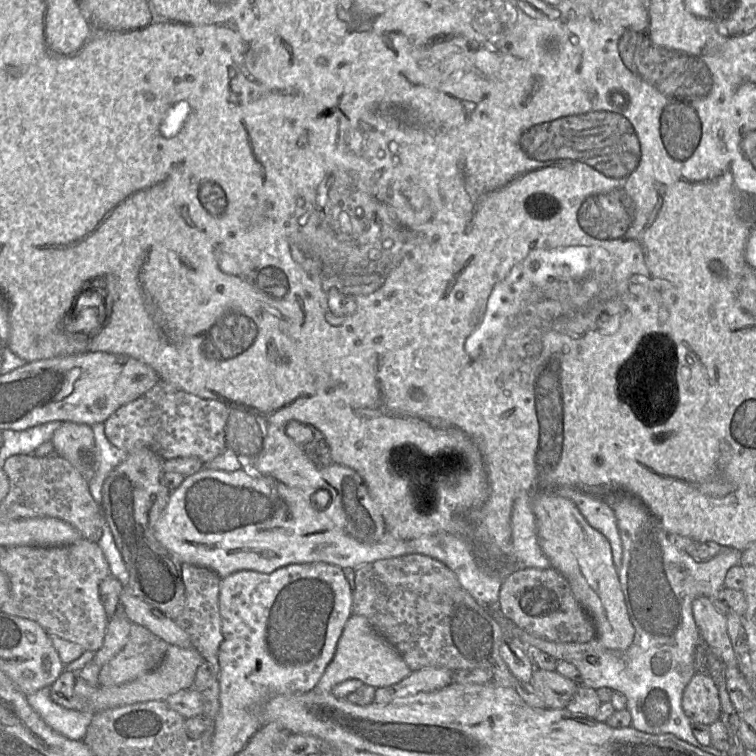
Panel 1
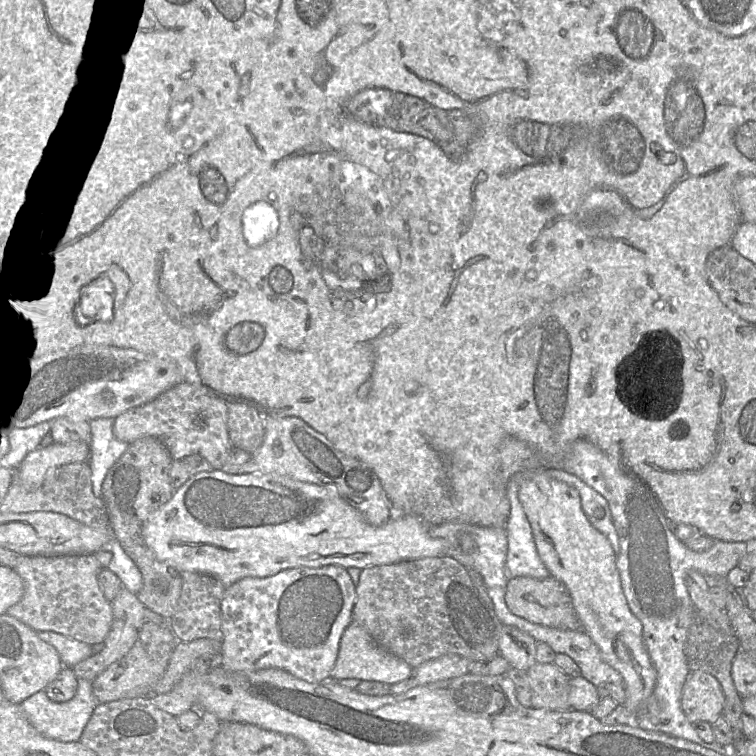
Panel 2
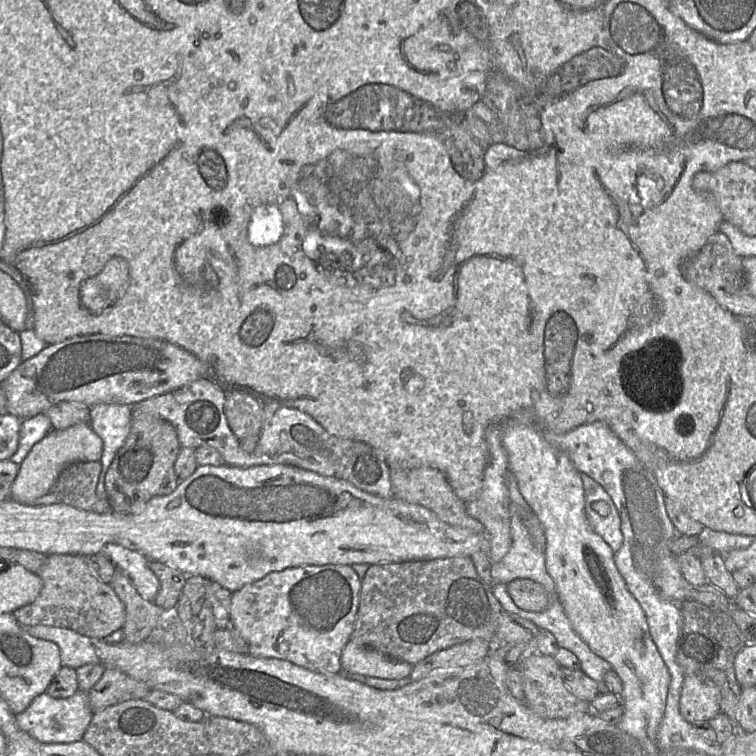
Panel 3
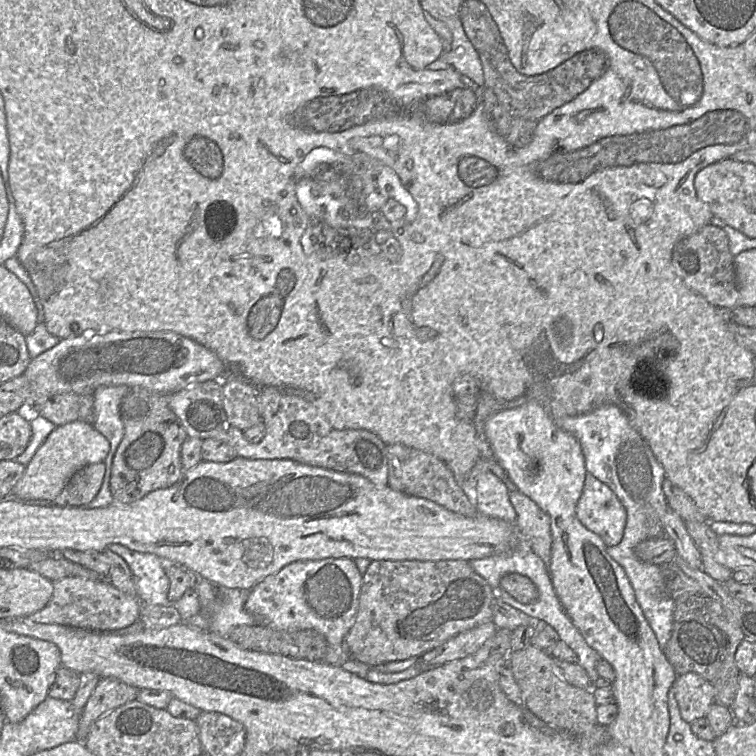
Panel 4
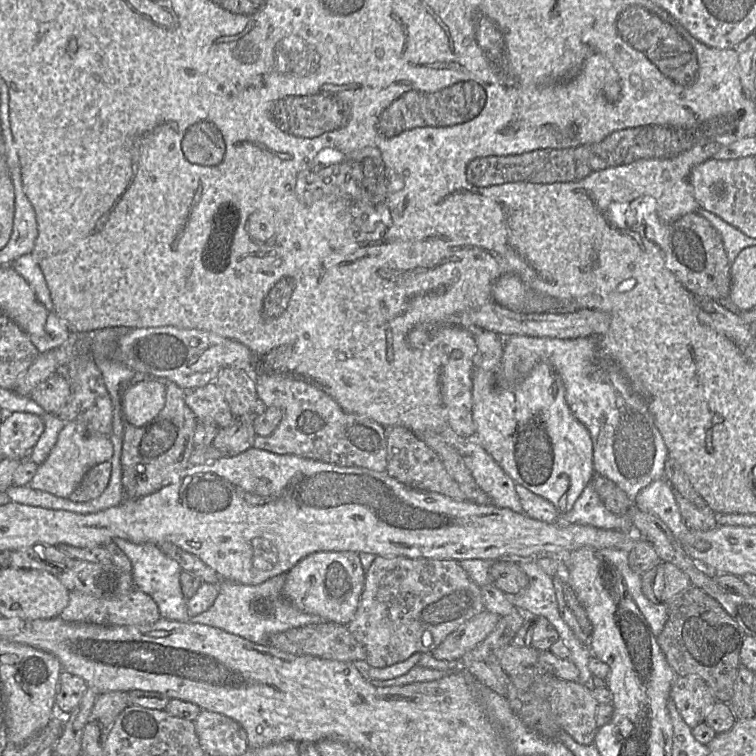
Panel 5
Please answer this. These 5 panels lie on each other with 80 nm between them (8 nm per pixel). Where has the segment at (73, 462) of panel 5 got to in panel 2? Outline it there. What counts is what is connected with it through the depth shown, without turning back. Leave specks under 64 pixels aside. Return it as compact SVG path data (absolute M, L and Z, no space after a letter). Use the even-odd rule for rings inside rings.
M53 442L26 455L19 467L19 480L26 489L33 491L43 484L50 469L72 462L88 461L89 457L90 445L85 442Z

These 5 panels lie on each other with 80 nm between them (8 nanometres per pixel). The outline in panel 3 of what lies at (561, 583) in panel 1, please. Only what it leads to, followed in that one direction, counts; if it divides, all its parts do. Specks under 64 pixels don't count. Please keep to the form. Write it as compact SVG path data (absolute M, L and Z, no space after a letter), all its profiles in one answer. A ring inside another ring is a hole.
M527 578L510 581L507 589L514 603L526 611L542 612L549 607L552 600L542 584Z

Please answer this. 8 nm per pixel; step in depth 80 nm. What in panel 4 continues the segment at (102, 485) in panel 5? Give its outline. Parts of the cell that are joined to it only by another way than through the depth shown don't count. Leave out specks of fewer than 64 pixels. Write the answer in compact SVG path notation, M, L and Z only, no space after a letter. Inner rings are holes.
M104 462L89 464L69 479L61 493L52 500L59 507L82 507L98 494L103 483L106 466Z

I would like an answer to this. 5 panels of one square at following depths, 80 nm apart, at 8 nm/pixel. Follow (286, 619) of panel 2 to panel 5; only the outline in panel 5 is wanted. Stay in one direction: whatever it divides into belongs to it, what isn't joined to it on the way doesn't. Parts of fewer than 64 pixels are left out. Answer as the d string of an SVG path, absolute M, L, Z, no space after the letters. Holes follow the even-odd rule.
M320 551L299 561L285 574L282 597L298 609L317 615L324 622L348 625L353 619L362 591L365 571L359 554L351 551Z

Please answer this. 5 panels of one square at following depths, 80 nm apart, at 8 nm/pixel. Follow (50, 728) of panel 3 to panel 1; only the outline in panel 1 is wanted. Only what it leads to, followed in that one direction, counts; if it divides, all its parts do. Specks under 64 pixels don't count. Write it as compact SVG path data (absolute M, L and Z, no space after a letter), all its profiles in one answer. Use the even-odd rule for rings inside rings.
M50 687L26 695L29 705L54 731L71 740L83 740L94 713L64 708L50 697Z

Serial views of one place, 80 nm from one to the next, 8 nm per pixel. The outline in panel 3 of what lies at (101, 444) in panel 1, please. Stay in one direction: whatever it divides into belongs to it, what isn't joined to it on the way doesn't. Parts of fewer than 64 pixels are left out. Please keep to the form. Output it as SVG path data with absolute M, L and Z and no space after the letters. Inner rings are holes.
M100 403L90 407L89 425L103 441L99 462L101 473L96 487L99 499L108 501L105 490L105 475L116 453L124 445L131 427L132 406Z

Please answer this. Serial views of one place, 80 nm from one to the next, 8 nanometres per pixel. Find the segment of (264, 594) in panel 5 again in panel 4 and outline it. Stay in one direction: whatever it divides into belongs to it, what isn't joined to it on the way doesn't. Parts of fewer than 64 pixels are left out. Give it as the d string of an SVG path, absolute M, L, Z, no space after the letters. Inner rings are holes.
M220 588L220 596L215 602L215 615L209 621L203 619L200 615L196 615L186 621L192 627L204 628L208 626L210 631L220 636L228 636L238 626L256 626L254 619L245 608L248 594L249 590L246 589Z

